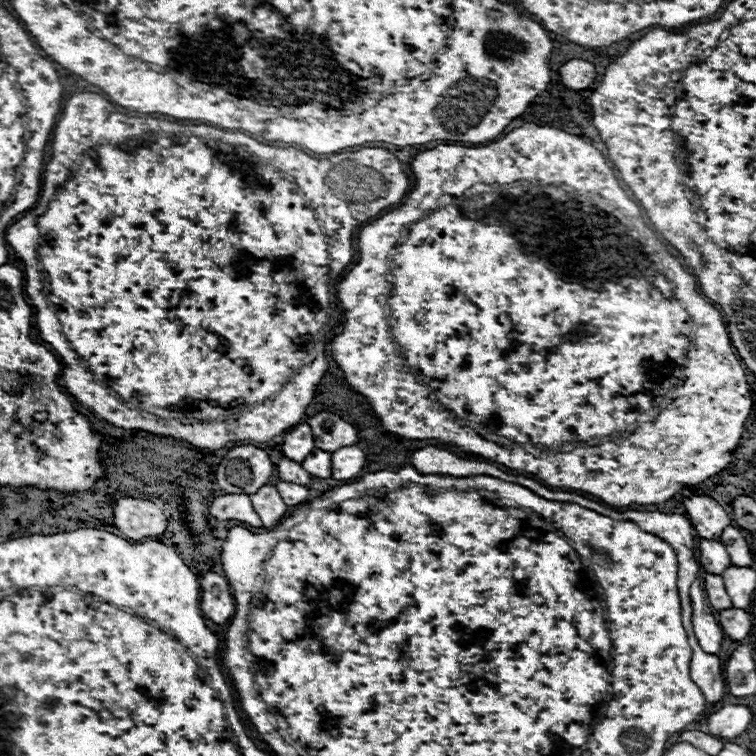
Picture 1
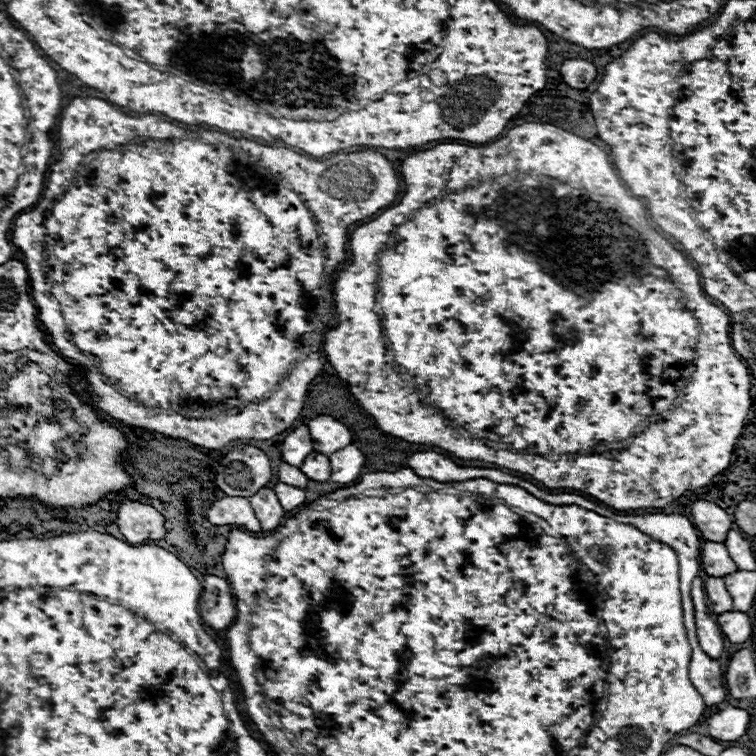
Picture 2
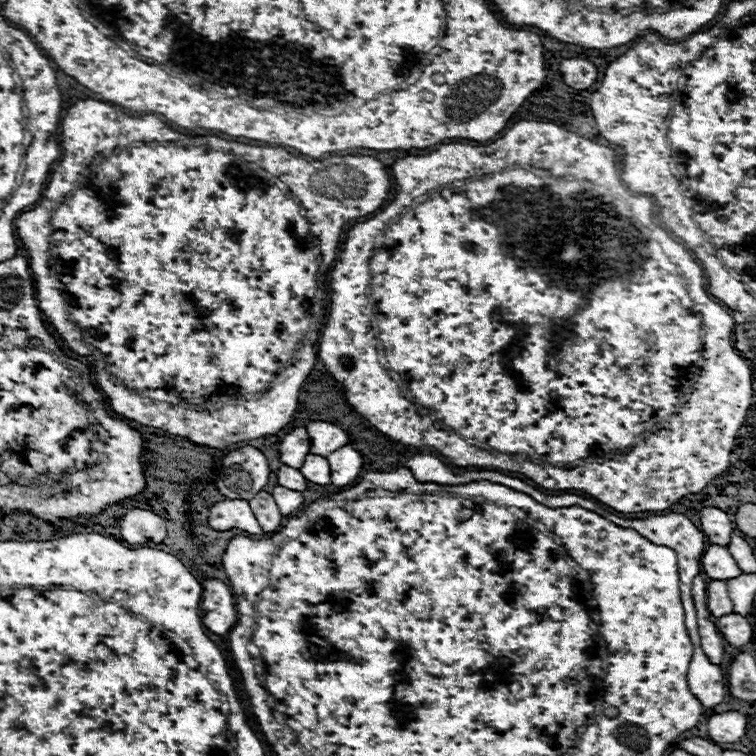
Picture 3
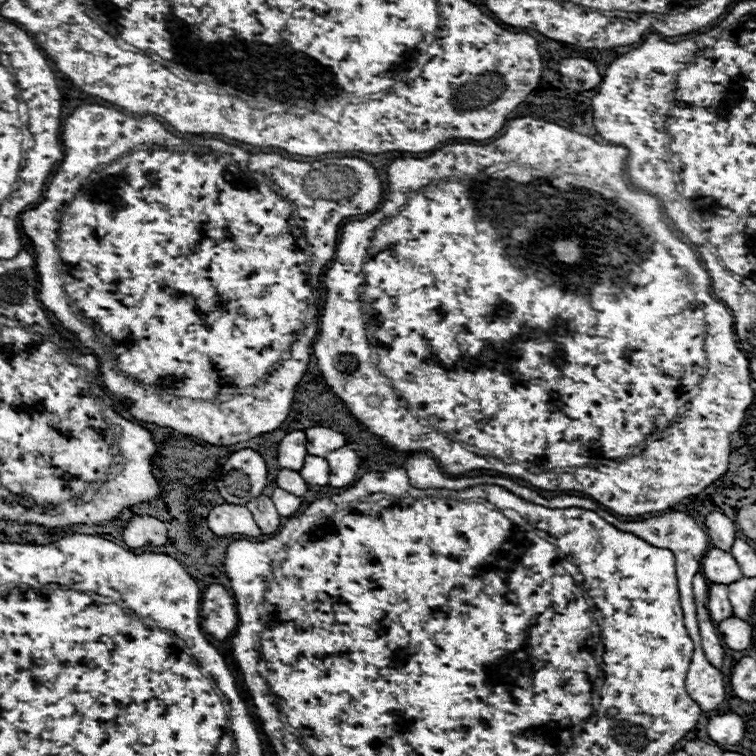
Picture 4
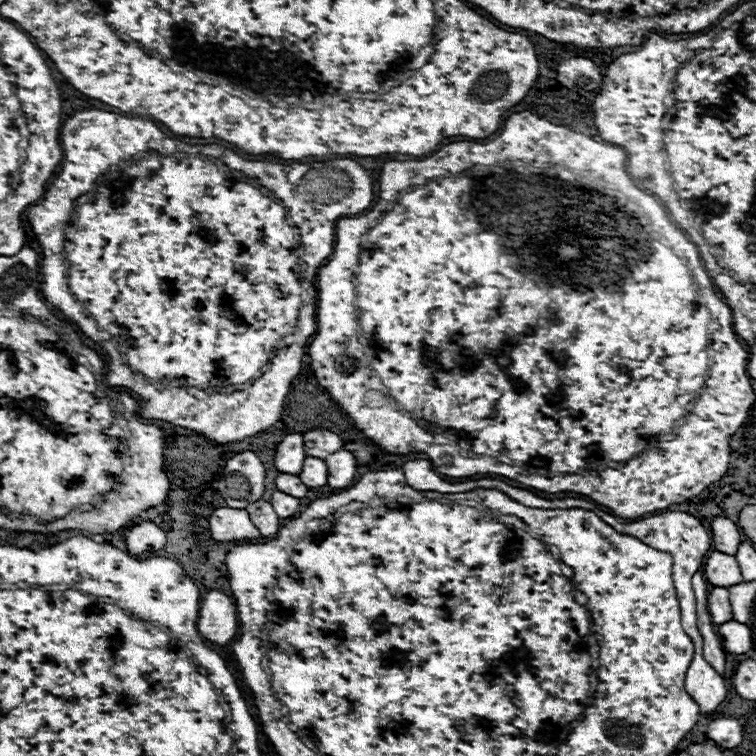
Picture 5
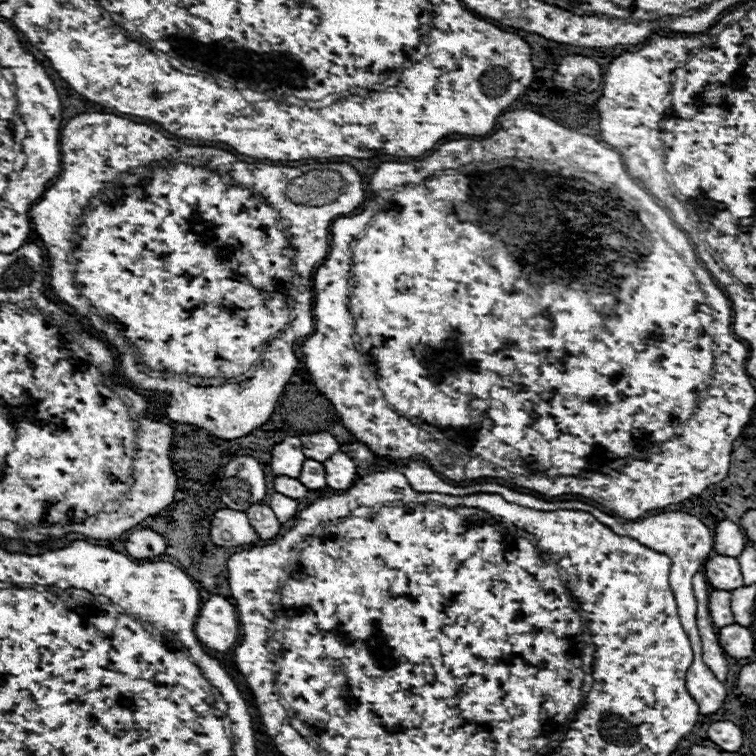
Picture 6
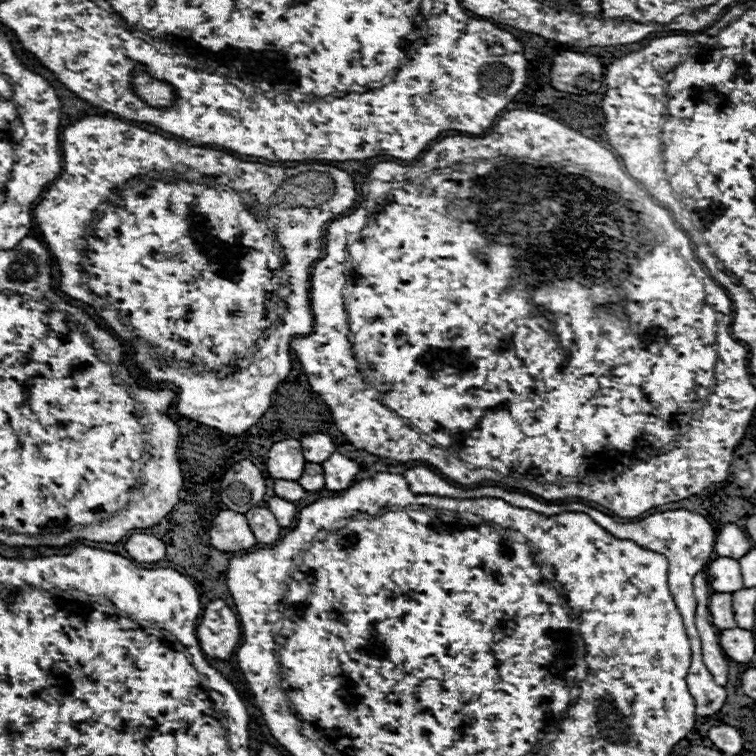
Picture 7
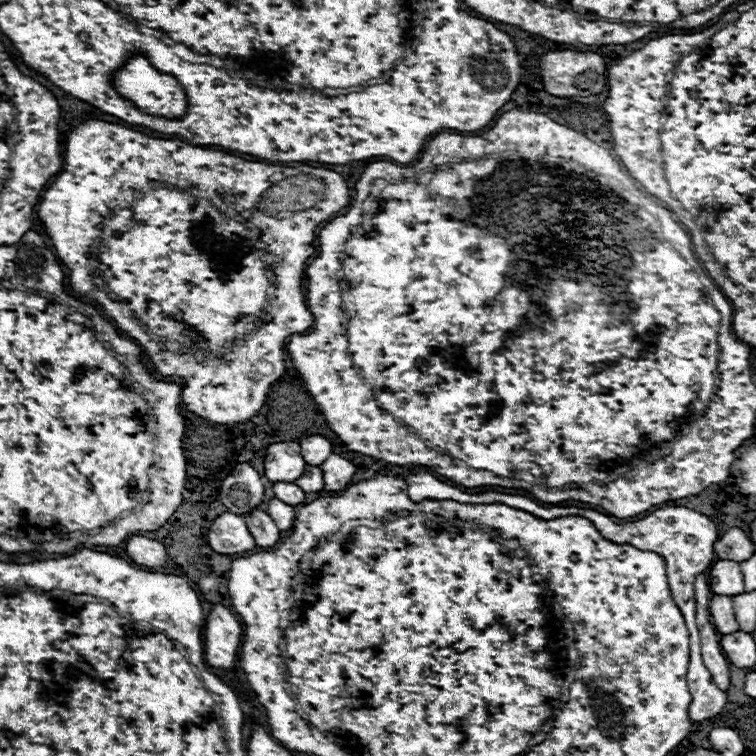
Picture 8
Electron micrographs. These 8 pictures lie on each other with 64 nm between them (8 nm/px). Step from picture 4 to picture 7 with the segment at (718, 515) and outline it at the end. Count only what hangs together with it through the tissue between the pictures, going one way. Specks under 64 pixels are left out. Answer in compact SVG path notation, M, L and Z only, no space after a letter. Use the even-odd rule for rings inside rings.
M736 524L722 526L722 530L716 536L716 544L714 544L714 552L718 556L726 556L734 560L740 560L750 548L752 544L748 542L746 534Z

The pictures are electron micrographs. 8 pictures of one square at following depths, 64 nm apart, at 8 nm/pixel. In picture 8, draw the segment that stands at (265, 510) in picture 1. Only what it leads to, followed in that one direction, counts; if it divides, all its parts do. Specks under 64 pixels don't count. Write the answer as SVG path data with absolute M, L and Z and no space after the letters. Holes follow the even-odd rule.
M252 510L252 512L246 514L244 518L246 518L248 530L252 532L252 536L254 536L254 540L256 540L258 546L270 548L270 546L278 544L278 540L280 540L280 530L278 530L278 526L274 524L274 520L270 518L268 512Z

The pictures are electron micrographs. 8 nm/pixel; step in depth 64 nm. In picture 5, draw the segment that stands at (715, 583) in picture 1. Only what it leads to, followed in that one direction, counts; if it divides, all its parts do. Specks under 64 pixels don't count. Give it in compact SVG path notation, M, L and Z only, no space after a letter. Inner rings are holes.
M714 586L708 596L708 610L714 624L722 624L732 620L732 608L728 600L728 590L722 586Z

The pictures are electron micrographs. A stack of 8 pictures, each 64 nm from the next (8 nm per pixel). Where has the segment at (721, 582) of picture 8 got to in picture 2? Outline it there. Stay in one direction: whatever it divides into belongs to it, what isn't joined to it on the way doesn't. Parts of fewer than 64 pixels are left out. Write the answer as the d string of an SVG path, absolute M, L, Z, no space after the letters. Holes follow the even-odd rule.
M710 540L702 544L700 564L708 576L716 576L716 578L724 578L724 574L730 574L736 570L726 546L720 542L710 542Z

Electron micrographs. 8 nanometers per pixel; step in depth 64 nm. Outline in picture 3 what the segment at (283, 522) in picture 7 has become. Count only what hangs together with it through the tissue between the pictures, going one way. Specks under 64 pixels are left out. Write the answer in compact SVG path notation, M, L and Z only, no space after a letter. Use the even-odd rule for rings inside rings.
M280 484L274 486L272 494L274 494L274 500L278 502L278 506L280 506L280 510L282 510L284 516L288 516L288 514L292 514L294 510L298 510L298 508L302 506L302 502L304 502L304 496L302 496L300 492L290 490L290 488L284 488L284 486L280 486Z

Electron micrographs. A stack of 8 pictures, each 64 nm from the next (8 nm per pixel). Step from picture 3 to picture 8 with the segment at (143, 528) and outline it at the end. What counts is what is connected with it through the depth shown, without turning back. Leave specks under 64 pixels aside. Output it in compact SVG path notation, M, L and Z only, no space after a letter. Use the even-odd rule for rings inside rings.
M132 536L126 544L126 552L136 564L142 564L148 568L164 566L168 560L166 548L160 542L144 538L144 536Z

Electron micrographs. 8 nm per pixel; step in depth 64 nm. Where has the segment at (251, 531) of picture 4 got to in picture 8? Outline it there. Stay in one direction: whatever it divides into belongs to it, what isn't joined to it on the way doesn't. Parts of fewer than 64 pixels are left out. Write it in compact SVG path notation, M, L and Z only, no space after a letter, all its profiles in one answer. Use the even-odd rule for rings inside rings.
M224 512L220 514L208 532L208 544L218 554L238 554L256 546L244 516Z

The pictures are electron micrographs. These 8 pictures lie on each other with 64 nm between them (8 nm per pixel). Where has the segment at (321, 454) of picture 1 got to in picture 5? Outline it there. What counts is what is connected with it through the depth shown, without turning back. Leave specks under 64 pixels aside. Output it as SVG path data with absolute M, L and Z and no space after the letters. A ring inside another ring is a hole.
M306 456L306 462L302 466L302 474L300 474L302 482L308 488L320 488L326 486L326 478L328 478L328 466L322 458L312 458Z

